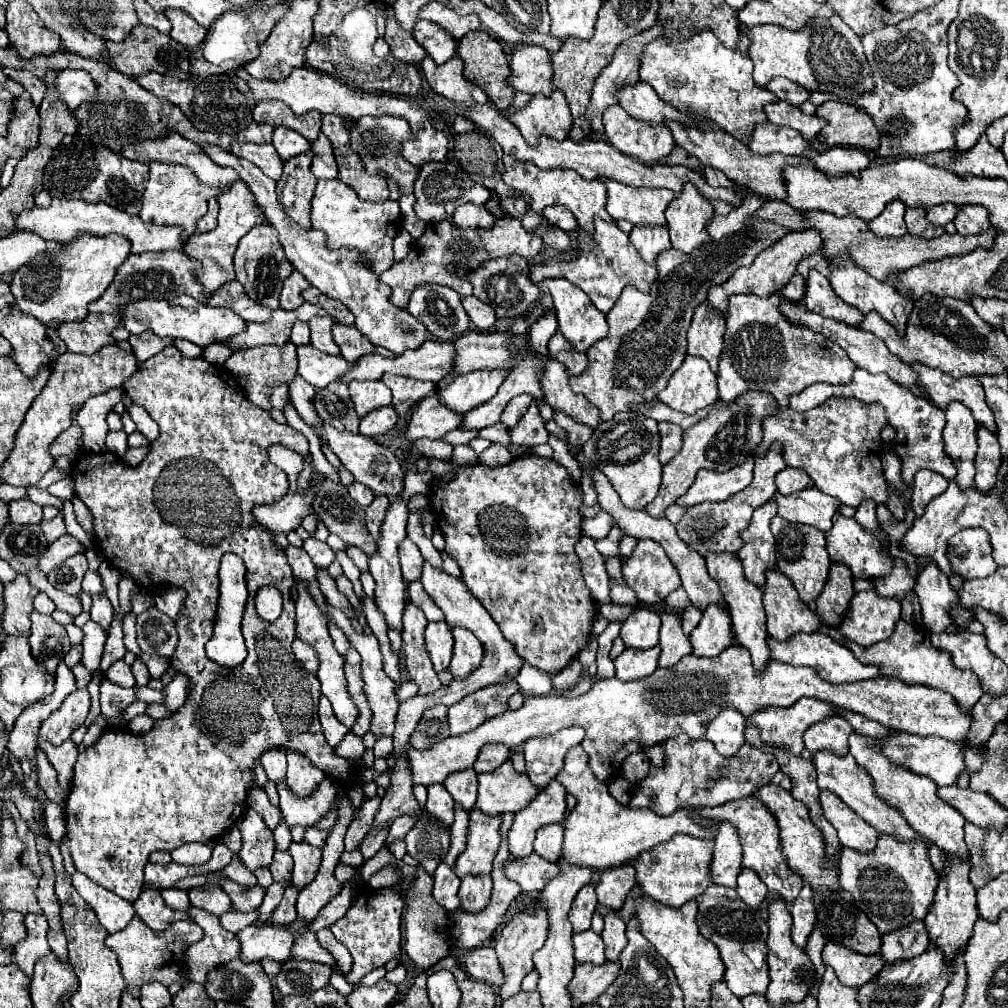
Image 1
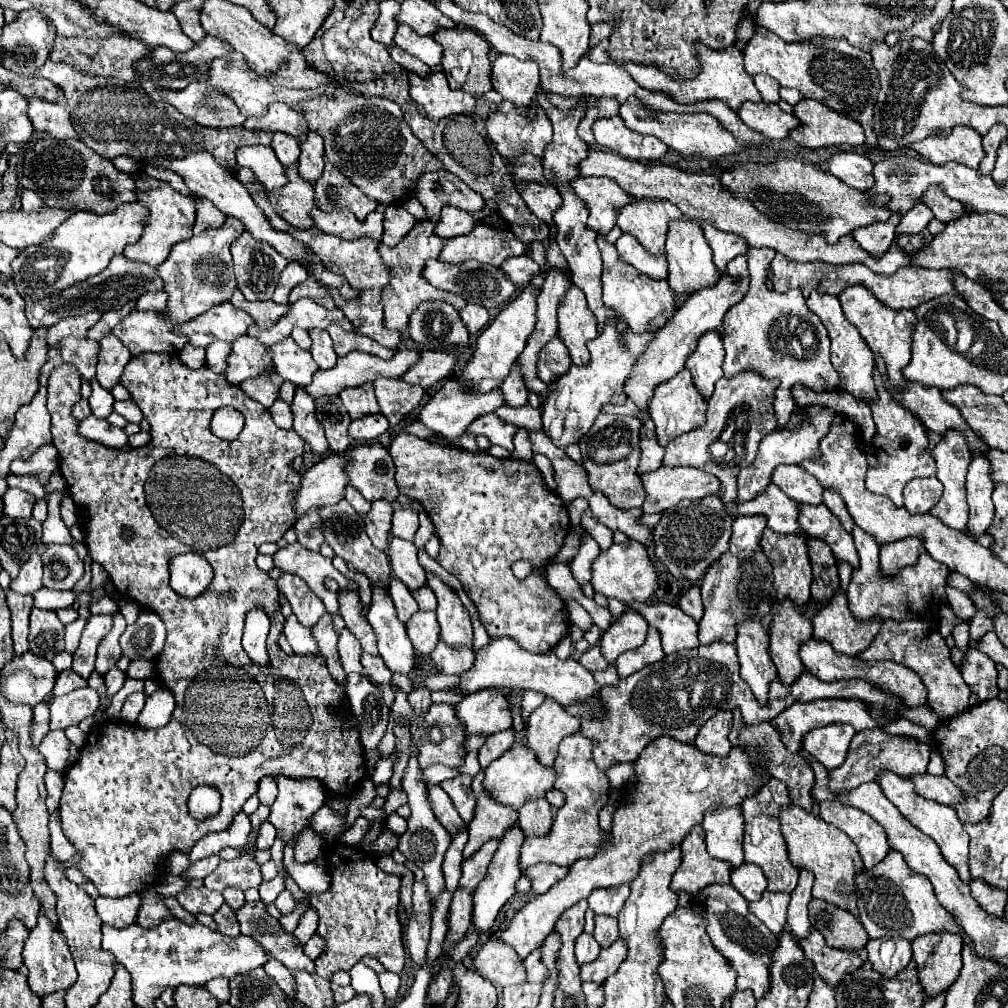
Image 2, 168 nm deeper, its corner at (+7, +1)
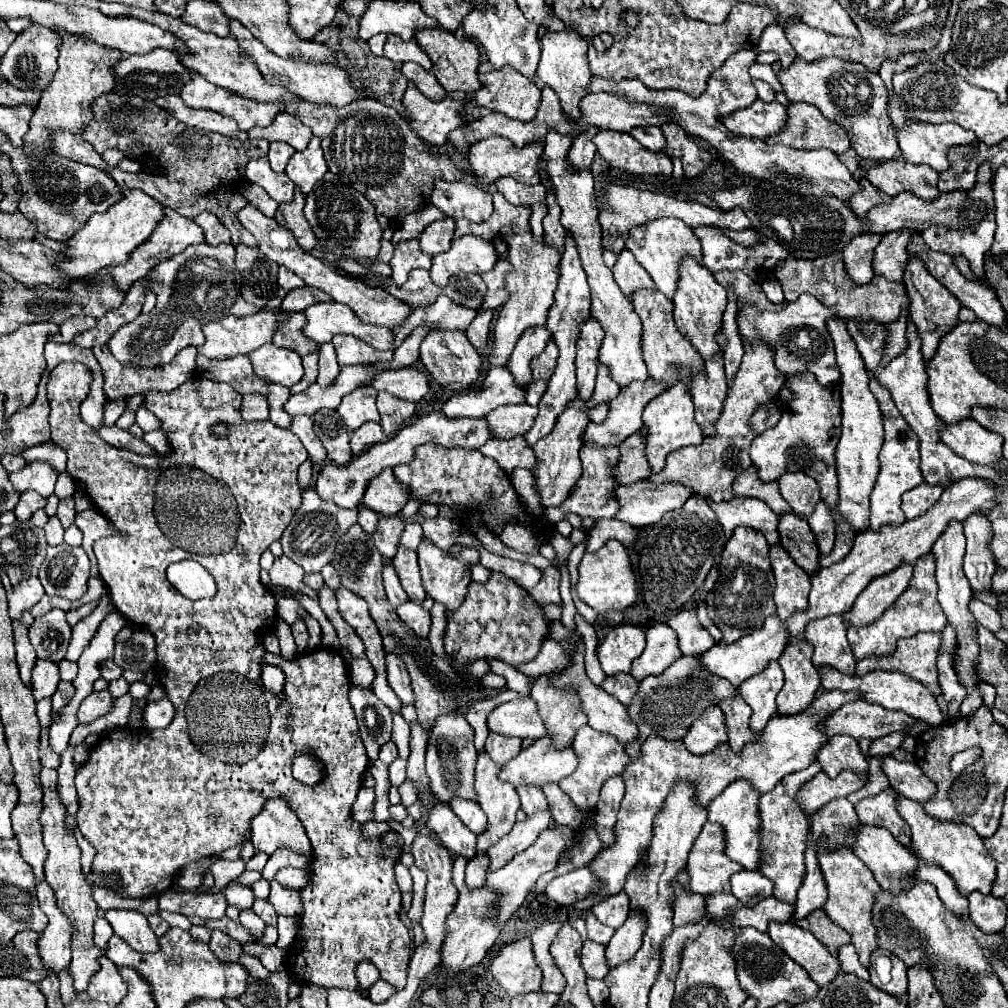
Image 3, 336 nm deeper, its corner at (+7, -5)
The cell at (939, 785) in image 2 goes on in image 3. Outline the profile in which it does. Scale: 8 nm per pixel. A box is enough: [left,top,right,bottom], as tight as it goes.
[882,757,938,803]

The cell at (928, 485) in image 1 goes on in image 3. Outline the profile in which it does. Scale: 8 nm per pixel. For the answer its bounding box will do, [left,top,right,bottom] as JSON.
[902,483,942,519]

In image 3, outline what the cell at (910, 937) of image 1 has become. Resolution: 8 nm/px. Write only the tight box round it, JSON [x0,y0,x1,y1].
[870,949,908,997]

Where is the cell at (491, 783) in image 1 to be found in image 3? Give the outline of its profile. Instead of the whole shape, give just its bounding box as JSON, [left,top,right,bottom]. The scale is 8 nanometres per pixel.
[500,739,576,787]

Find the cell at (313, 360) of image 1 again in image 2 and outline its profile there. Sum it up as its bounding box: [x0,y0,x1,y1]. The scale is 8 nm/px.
[270,337,318,387]

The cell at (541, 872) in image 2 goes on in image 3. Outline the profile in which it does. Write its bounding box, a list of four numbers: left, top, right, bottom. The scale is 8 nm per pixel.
[546,867,598,905]

